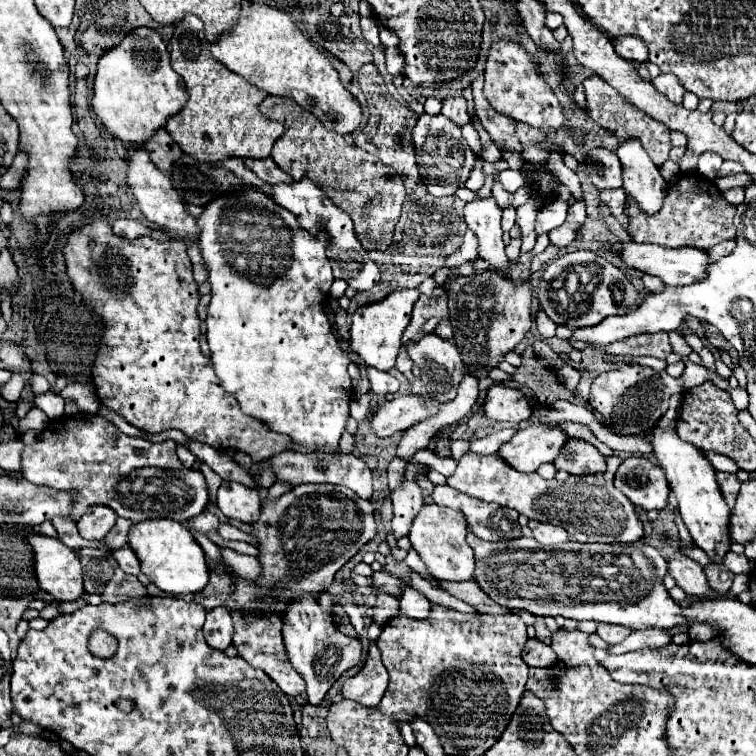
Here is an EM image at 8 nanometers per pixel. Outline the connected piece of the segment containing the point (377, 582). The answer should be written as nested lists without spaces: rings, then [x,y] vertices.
[[[379,571],[379,573],[373,573],[371,575],[371,581],[373,581],[373,587],[383,591],[383,593],[389,593],[389,595],[397,595],[399,593],[399,587],[401,587],[401,581],[385,571]]]

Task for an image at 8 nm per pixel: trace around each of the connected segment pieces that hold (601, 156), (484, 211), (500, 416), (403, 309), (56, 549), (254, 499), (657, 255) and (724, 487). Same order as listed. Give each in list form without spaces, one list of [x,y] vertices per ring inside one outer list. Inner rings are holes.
[[[605,147],[587,149],[585,159],[577,165],[577,175],[583,181],[591,181],[597,189],[615,189],[621,187],[621,163],[615,151]]]
[[[489,195],[479,201],[467,203],[463,217],[467,227],[479,239],[479,257],[489,261],[495,271],[501,271],[501,275],[507,275],[507,255],[505,245],[501,241],[501,213],[503,209],[495,201],[495,197]]]
[[[493,385],[487,391],[485,397],[485,413],[493,421],[505,421],[505,423],[521,423],[527,421],[531,415],[531,405],[527,397],[509,385]]]
[[[395,289],[385,299],[361,305],[353,313],[351,323],[351,349],[371,367],[377,367],[381,371],[389,371],[395,365],[395,359],[401,349],[401,337],[411,321],[411,311],[415,301],[419,299],[417,289]]]
[[[29,535],[27,541],[33,545],[35,553],[35,575],[39,581],[39,589],[53,595],[59,603],[61,601],[75,601],[83,597],[83,567],[79,563],[79,557],[73,549],[63,545],[55,537],[45,535]]]
[[[223,481],[217,493],[217,507],[229,519],[255,523],[261,515],[261,497],[257,489],[249,489],[235,481]]]
[[[617,243],[613,245],[615,249],[619,249],[623,261],[633,267],[639,269],[643,273],[655,275],[661,281],[665,281],[667,285],[673,287],[685,287],[691,283],[699,283],[707,277],[707,267],[711,265],[709,253],[701,251],[697,247],[679,247],[679,249],[669,249],[669,247],[661,247],[661,245],[639,245],[639,243]]]
[[[717,473],[717,483],[719,483],[719,487],[721,487],[721,491],[723,491],[723,497],[725,497],[725,501],[731,505],[731,503],[735,503],[735,495],[739,493],[739,479],[737,479],[737,475],[735,473]]]

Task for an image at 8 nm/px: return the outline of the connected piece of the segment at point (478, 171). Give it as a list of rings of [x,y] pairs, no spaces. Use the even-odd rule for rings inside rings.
[[[477,155],[477,157],[475,157],[475,167],[473,167],[471,175],[469,175],[469,181],[465,183],[465,187],[467,187],[467,189],[471,189],[471,191],[479,191],[479,189],[483,187],[483,181],[485,181],[483,163],[485,163],[485,159]]]

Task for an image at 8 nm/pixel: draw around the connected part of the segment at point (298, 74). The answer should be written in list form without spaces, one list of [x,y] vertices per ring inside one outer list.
[[[249,3],[241,7],[237,25],[211,45],[211,53],[217,61],[225,63],[227,69],[239,73],[251,85],[271,95],[293,99],[335,133],[353,133],[361,123],[361,103],[343,87],[331,61],[323,51],[309,43],[287,13],[275,7],[265,3]]]

